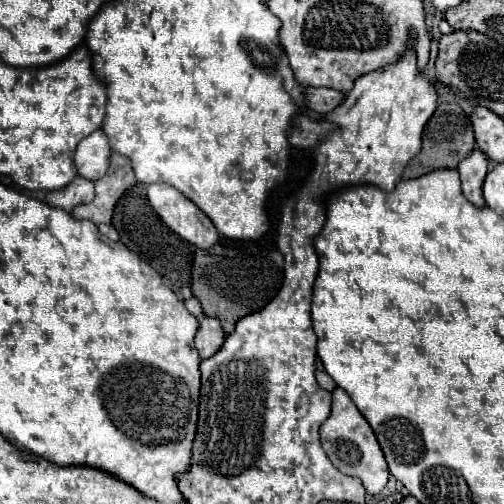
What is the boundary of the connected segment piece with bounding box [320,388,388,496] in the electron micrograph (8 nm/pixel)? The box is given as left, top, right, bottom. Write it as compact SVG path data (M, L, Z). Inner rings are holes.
M336 388L332 392L332 412L320 426L320 440L322 440L324 452L330 458L330 462L334 464L334 468L340 470L342 474L360 478L360 482L366 488L366 494L378 496L386 488L388 464L376 442L376 436L374 436L370 424L366 422L366 418L360 416L360 412L354 406L354 402L350 400L350 396L340 388Z

